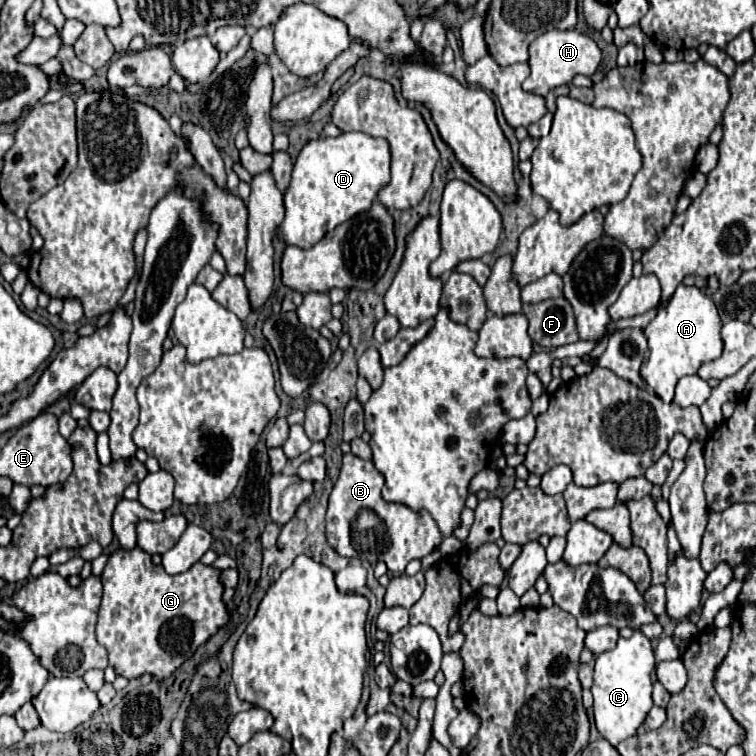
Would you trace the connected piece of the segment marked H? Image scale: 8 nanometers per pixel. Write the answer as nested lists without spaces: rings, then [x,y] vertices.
[[[553,29],[553,31],[547,31],[547,33],[539,35],[529,45],[531,75],[523,83],[523,91],[545,97],[553,87],[571,83],[571,79],[575,75],[579,75],[579,73],[591,77],[597,71],[599,63],[601,63],[601,49],[597,47],[597,43],[591,37],[587,37],[587,35],[583,35],[583,33],[575,31],[575,29],[567,29],[567,31]]]

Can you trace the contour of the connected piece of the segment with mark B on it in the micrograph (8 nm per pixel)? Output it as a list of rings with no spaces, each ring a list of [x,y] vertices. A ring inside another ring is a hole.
[[[343,455],[339,479],[329,495],[329,507],[325,515],[327,541],[343,557],[361,557],[371,565],[385,561],[391,573],[403,573],[411,559],[423,559],[443,541],[437,531],[437,523],[427,511],[411,511],[405,505],[387,503],[381,497],[383,477],[371,461],[357,459],[355,455]]]

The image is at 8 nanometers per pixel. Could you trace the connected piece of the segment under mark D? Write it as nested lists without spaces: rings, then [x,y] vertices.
[[[361,131],[307,141],[297,155],[291,183],[283,195],[285,219],[277,233],[287,245],[311,249],[325,233],[371,207],[377,191],[391,179],[389,163],[389,143]]]

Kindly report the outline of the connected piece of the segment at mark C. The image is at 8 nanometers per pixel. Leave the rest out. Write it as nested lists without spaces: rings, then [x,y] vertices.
[[[633,631],[629,639],[619,637],[615,649],[605,651],[597,657],[593,671],[593,687],[591,687],[591,693],[595,697],[595,705],[593,705],[595,725],[611,745],[619,745],[627,737],[633,737],[637,729],[643,725],[645,715],[653,707],[653,699],[651,699],[653,669],[655,669],[653,647],[651,641],[641,631]]]

